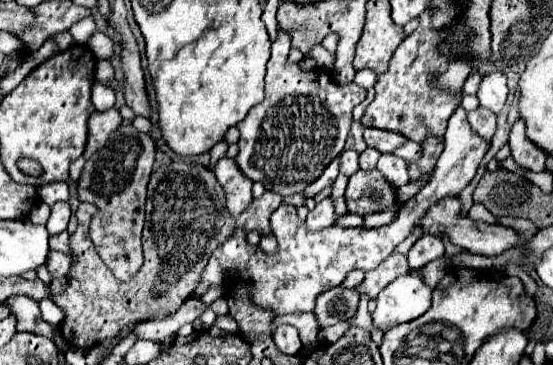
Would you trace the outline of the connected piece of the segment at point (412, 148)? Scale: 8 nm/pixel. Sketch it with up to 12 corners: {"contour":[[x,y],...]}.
{"contour":[[406,141],[400,149],[392,151],[396,157],[412,161],[420,157],[420,145]]}

